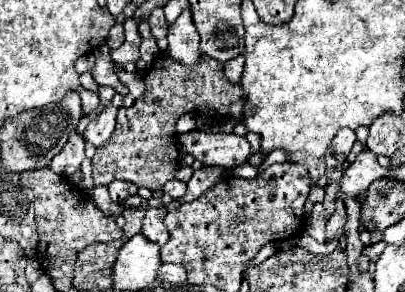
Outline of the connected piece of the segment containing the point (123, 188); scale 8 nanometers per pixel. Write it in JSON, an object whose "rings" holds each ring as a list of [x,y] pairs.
{"rings":[[[114,180],[112,184],[108,184],[108,190],[110,190],[112,202],[124,202],[128,196],[134,196],[138,192],[134,184],[128,184],[124,180]]]}

